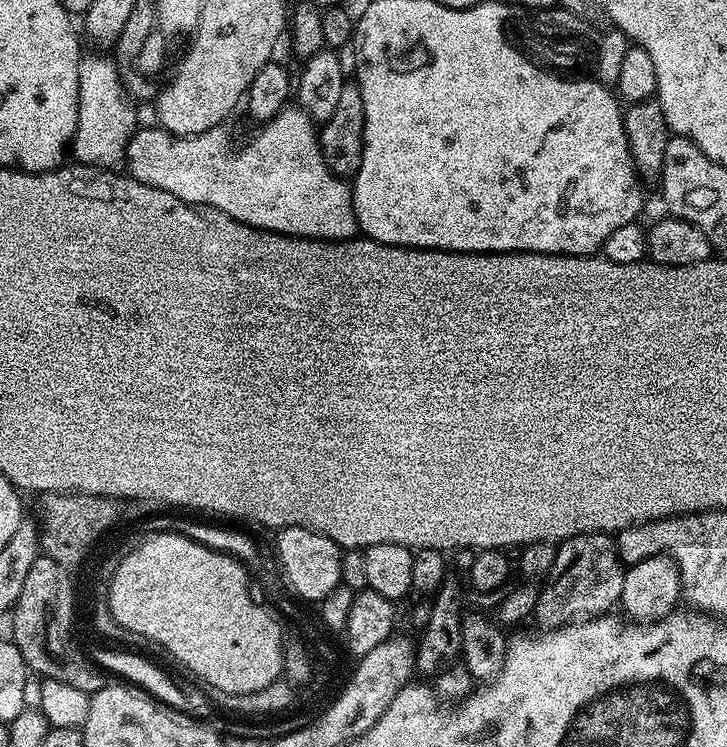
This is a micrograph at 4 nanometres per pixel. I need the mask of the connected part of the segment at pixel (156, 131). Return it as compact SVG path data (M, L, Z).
M285 106L274 118L263 121L257 128L260 129L257 132L250 133L239 144L232 137L232 132L228 129L228 126L211 128L197 136L176 136L159 126L153 126L153 128L140 126L137 127L136 131L132 133L131 138L128 140L123 167L126 169L127 175L132 176L146 186L154 186L158 190L166 190L170 194L174 194L179 200L185 200L185 202L193 206L217 208L226 214L230 214L238 222L249 224L251 228L261 228L267 232L277 232L283 236L301 236L307 240L353 239L357 235L358 229L356 227L356 215L354 214L354 206L352 205L352 190L349 181L345 177L335 176L330 170L330 166L326 166L326 162L322 158L322 150L320 149L320 137L318 135L317 125L304 113L303 108L299 106Z

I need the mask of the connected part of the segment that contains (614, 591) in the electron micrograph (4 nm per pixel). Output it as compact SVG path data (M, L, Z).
M584 532L563 541L539 589L534 613L537 629L555 630L565 624L611 613L619 605L625 571L616 552L615 539L609 533Z

